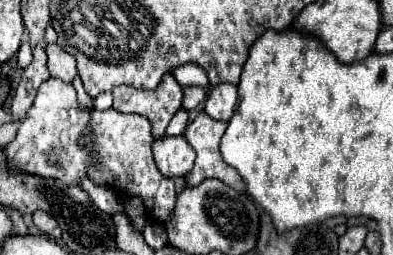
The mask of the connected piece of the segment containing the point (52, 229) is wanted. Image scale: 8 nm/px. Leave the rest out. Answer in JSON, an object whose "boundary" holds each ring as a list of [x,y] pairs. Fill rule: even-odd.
{"boundary":[[[37,211],[37,213],[33,215],[33,223],[35,223],[47,237],[51,237],[51,239],[61,239],[61,229],[59,229],[57,221],[55,221],[49,213]]]}

